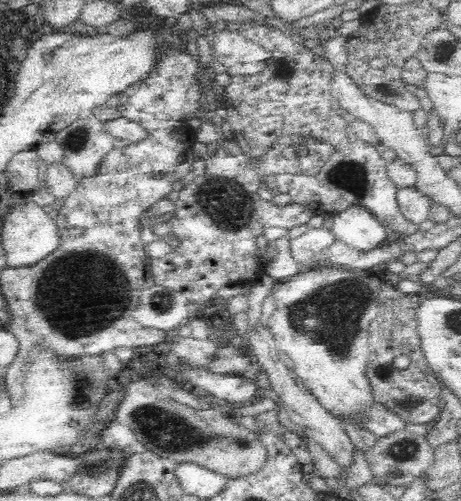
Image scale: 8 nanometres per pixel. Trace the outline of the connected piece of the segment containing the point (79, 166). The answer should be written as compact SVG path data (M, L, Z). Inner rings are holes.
M97 113L78 118L68 127L60 129L55 140L63 147L63 165L78 181L90 177L112 149L114 139L103 130L103 121Z

